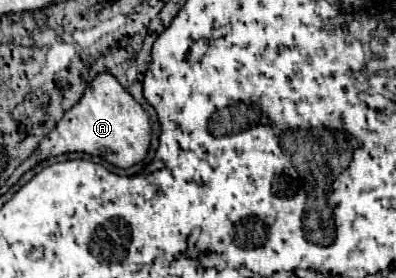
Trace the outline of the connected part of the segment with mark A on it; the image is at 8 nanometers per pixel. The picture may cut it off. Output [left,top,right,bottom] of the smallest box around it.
[23,73,151,169]

